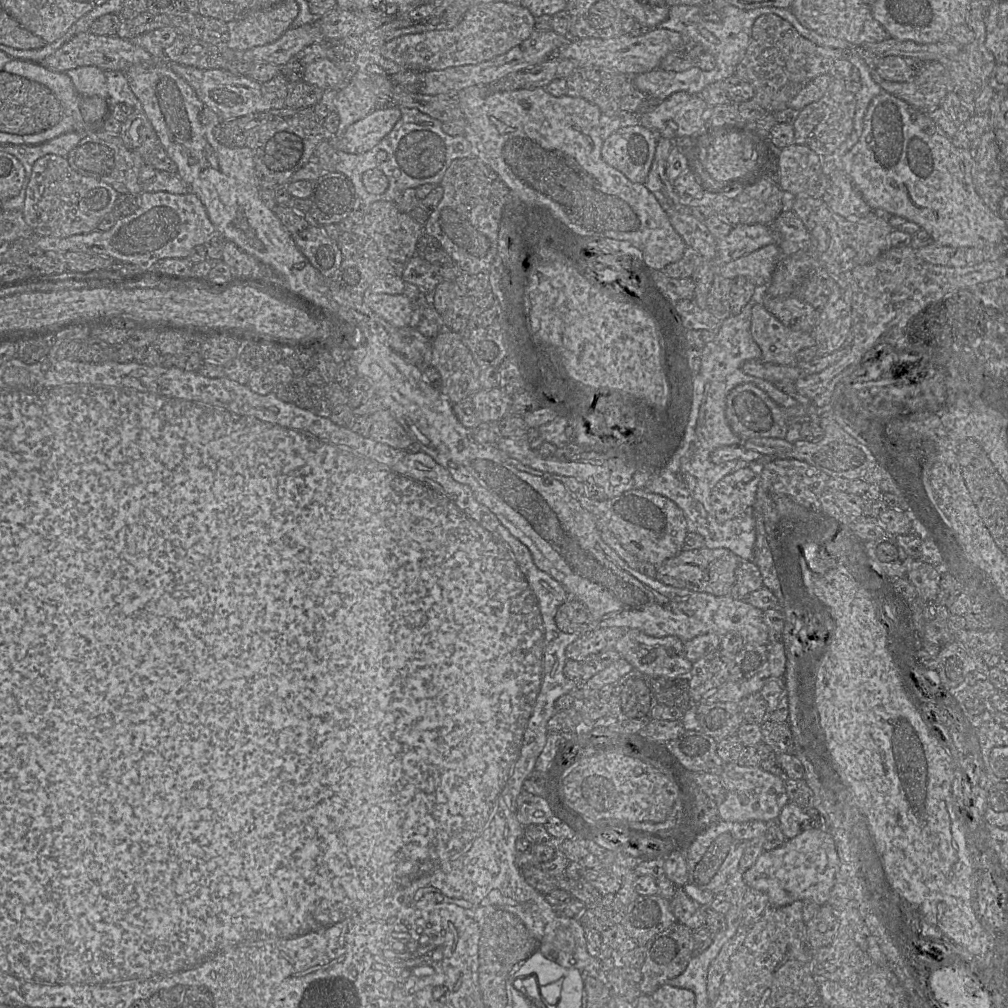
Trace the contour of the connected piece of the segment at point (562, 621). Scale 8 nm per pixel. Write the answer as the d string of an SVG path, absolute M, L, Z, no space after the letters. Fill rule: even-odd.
M571 598L559 606L555 622L561 631L569 634L584 635L598 628L588 608Z

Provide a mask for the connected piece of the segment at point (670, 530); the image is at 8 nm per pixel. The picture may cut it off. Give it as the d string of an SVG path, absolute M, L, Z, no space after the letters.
M643 489L629 490L610 500L610 530L623 548L633 554L639 562L661 566L683 550L688 533L687 523L683 511L674 502Z

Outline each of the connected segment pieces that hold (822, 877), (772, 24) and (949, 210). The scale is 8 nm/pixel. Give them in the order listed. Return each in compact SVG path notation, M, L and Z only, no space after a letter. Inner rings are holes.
M819 829L802 830L796 837L787 839L780 847L764 851L754 865L743 873L743 880L748 888L767 894L770 907L783 907L798 900L811 900L822 906L829 899L839 867L840 860L830 833Z
M775 14L759 16L752 27L751 41L744 57L737 66L735 74L750 83L755 91L754 101L768 113L774 113L789 107L789 102L813 79L829 74L833 64L845 58L845 52L839 49L818 46L802 37L786 20Z
M882 91L871 101L864 116L863 131L859 141L842 157L842 163L843 171L852 180L863 200L872 211L897 215L918 224L920 228L929 234L935 244L951 247L993 247L1005 241L1006 221L984 203L975 188L972 176L973 151L956 147L952 139L934 124L927 111L918 110L892 94Z

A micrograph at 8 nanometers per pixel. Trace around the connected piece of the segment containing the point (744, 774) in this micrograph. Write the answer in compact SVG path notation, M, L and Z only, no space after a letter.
M728 763L724 765L720 777L726 789L726 798L718 805L718 813L722 821L749 822L758 820L775 822L783 807L789 803L785 789L785 779L787 778L775 776L764 771L761 767L746 767L740 766L737 763Z

